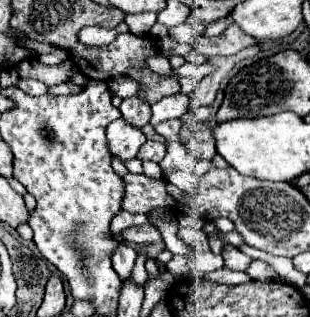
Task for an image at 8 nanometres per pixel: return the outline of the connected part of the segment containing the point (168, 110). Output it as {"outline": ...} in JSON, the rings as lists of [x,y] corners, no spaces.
{"outline":[[[176,93],[176,95],[164,97],[162,101],[154,103],[154,105],[152,105],[150,125],[156,127],[158,123],[168,121],[168,119],[180,119],[180,117],[186,113],[186,101],[188,101],[188,99],[190,99],[190,97],[184,95],[184,93]]]}

